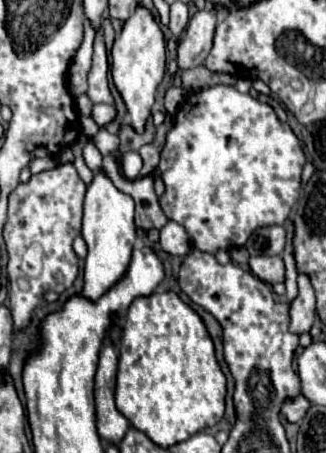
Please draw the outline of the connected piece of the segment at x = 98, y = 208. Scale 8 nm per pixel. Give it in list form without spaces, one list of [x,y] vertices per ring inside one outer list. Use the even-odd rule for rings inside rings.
[[[102,171],[94,173],[94,181],[88,185],[88,191],[86,191],[82,237],[88,245],[82,295],[90,301],[96,301],[126,275],[132,249],[136,243],[134,201],[130,195],[124,195],[122,191],[118,191]]]

